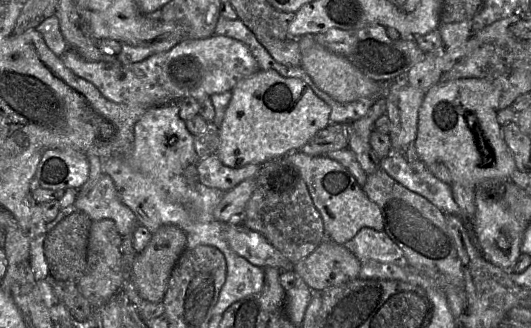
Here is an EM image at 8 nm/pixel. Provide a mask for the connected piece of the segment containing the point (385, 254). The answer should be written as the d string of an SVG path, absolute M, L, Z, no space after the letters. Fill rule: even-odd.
M362 228L349 242L348 247L362 263L370 260L403 263L403 251L384 230Z

